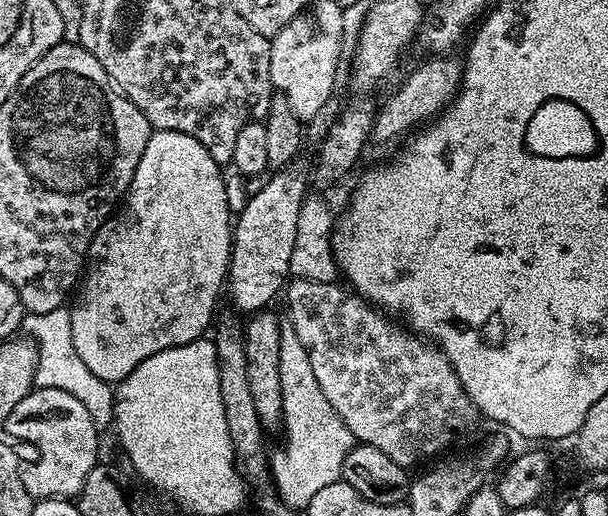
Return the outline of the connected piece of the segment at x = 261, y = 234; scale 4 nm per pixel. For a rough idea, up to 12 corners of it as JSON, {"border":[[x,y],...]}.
{"border":[[299,158],[237,213],[228,292],[239,313],[291,279],[310,168]]}

